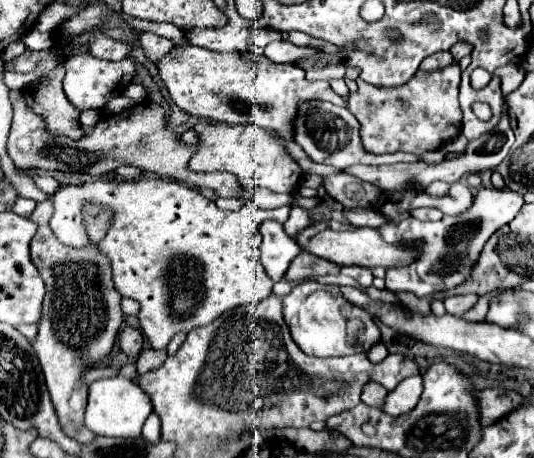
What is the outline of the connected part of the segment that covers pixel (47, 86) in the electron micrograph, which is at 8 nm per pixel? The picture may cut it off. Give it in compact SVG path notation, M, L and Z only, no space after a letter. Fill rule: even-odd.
M61 60L53 72L25 86L23 96L27 106L31 106L33 112L43 116L47 128L53 134L65 134L73 140L79 140L83 136L83 128L79 124L79 110L67 100L63 92L63 76L65 68Z

